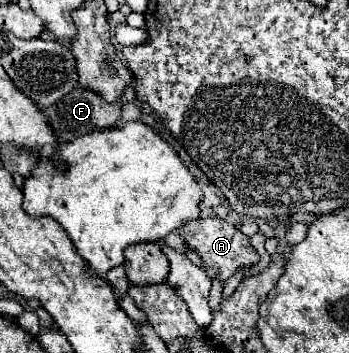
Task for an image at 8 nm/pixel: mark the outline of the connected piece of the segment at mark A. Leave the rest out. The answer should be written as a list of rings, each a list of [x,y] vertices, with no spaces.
[[[199,218],[199,220],[187,222],[177,230],[177,234],[203,260],[201,268],[209,274],[209,278],[219,280],[221,284],[225,284],[241,268],[251,268],[259,262],[259,254],[251,246],[249,238],[241,230],[237,230],[233,224],[229,224],[221,218]]]

